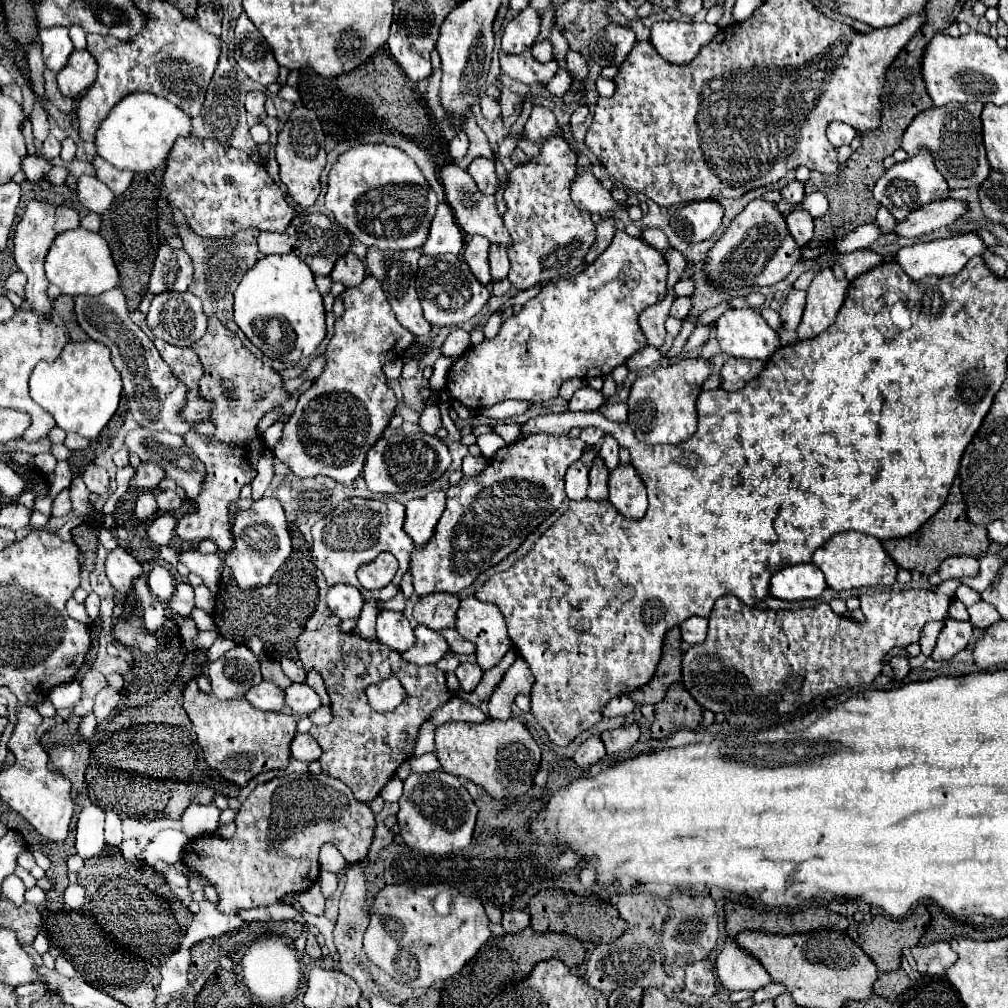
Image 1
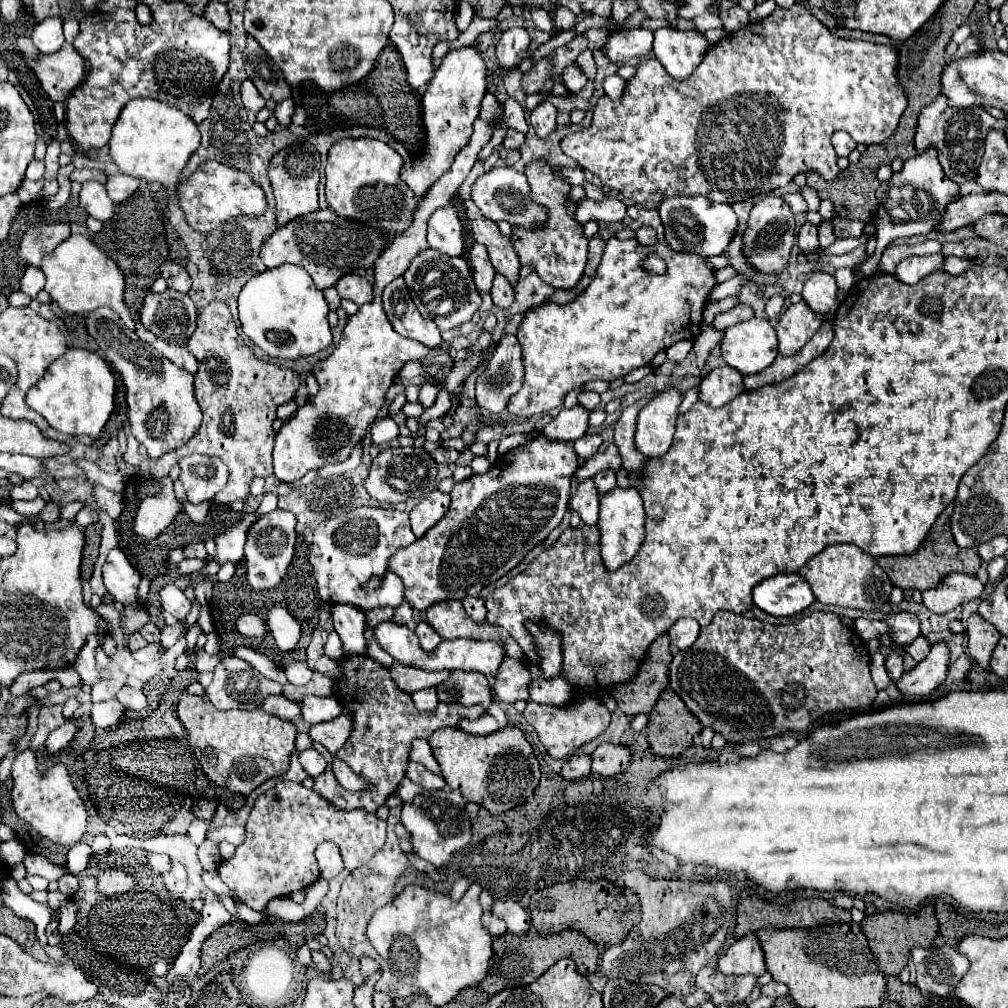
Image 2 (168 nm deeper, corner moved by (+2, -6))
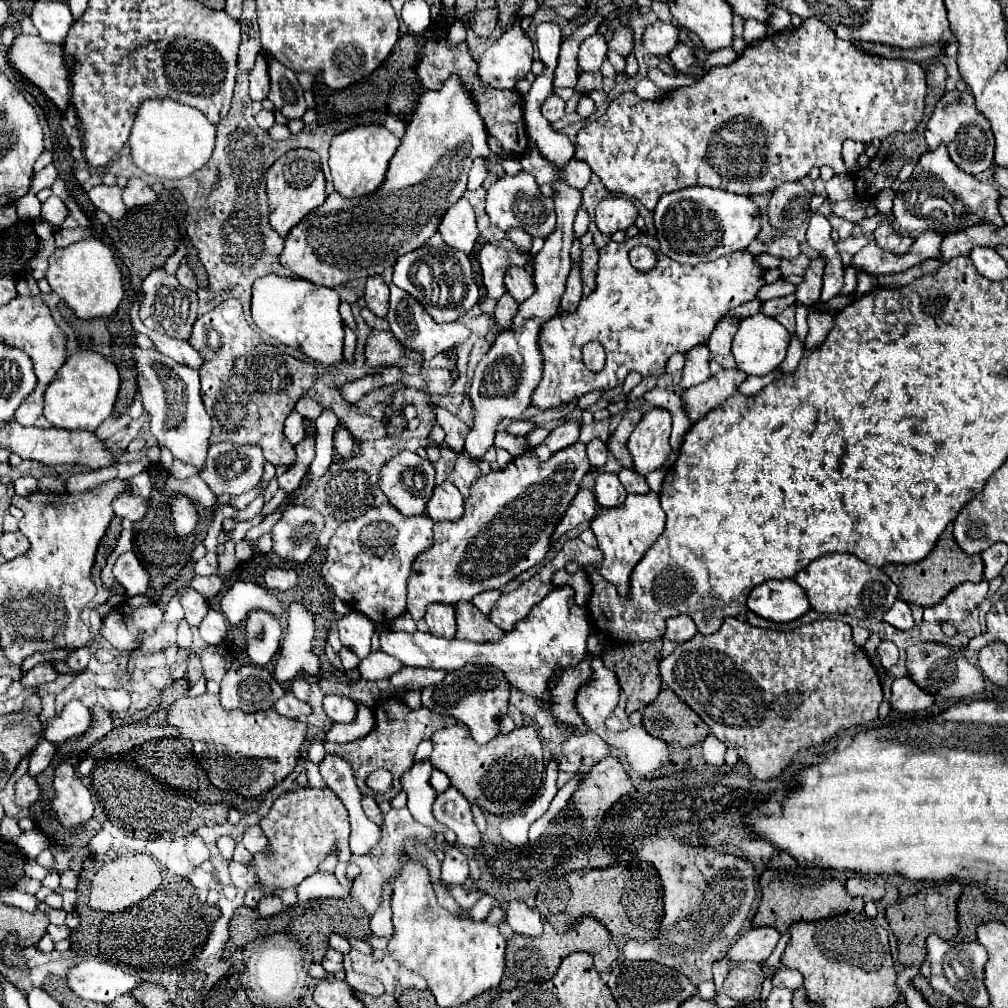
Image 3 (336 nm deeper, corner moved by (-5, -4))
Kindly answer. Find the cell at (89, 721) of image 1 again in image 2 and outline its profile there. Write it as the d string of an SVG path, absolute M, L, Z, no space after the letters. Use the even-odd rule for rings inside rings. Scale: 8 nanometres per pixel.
M115 698L110 701L93 704L91 708L91 719L99 731L108 731L118 725L120 717L124 715L125 707Z

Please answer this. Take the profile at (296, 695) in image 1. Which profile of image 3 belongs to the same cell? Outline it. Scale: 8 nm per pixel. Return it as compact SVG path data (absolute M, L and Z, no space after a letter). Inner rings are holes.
M327 695L323 699L327 717L331 717L335 723L351 723L357 717L357 703L349 697L339 695Z

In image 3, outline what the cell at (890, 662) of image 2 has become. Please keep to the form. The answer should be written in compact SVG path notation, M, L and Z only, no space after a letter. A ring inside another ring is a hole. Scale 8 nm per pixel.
M881 641L881 643L877 645L877 655L879 655L879 661L881 661L881 665L883 665L885 669L893 667L893 665L897 663L897 657L899 657L897 647L895 647L891 641Z

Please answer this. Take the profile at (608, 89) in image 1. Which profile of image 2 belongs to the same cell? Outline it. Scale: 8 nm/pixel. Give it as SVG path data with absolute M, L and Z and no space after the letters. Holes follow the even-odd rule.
M612 75L604 81L604 93L610 97L610 99L620 99L622 97L622 91L624 91L624 79L620 79L618 75Z

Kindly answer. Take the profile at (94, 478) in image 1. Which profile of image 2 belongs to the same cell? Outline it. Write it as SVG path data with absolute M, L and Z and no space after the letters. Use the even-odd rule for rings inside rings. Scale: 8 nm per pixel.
M94 485L94 499L96 499L98 507L102 511L106 511L112 519L118 519L118 515L122 513L122 507L124 507L122 497L108 491L108 489L104 489L102 485Z

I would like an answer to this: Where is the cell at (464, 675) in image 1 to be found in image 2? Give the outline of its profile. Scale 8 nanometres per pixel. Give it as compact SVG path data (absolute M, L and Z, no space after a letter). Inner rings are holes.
M452 671L450 677L438 685L438 699L446 703L462 703L462 705L484 705L492 703L492 693L486 677L478 671Z

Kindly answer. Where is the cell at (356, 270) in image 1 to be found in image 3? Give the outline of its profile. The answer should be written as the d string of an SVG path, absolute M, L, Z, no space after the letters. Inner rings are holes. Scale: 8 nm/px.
M373 275L373 277L367 279L363 297L367 301L367 307L377 317L385 317L387 315L387 309L389 309L389 287L385 285L381 275Z

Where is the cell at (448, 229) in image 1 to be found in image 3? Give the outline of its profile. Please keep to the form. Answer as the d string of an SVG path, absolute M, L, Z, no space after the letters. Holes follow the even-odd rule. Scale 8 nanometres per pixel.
M461 197L453 207L449 207L449 211L445 213L439 233L443 235L445 243L449 247L457 247L459 251L471 253L477 237L479 237L479 229L475 223L475 213L473 207L469 205L469 201L465 197Z

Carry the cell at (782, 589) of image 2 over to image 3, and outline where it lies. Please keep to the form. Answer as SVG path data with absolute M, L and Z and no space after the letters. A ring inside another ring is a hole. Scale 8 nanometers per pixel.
M791 579L765 581L757 585L749 593L747 607L757 617L775 623L789 623L809 611L805 591L801 591L801 587L797 587L797 583L793 583Z

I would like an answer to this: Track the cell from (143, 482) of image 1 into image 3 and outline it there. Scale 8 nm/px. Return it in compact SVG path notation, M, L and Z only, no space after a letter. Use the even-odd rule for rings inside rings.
M227 299L199 317L193 325L189 343L203 357L199 369L201 399L213 421L211 443L259 443L265 451L265 459L273 465L293 465L297 455L283 435L283 421L295 409L297 399L311 389L315 367L265 343L245 321L237 299Z

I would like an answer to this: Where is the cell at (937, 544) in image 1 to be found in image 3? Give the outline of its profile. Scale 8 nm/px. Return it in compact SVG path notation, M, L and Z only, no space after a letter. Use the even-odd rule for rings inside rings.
M949 525L941 533L941 537L929 557L925 557L923 561L913 563L913 565L893 565L891 563L891 565L885 565L883 571L899 587L901 601L913 603L919 607L933 607L933 605L941 603L957 585L967 583L967 581L979 583L983 579L983 561L979 555L971 557L959 549L959 545L953 539L953 525Z

